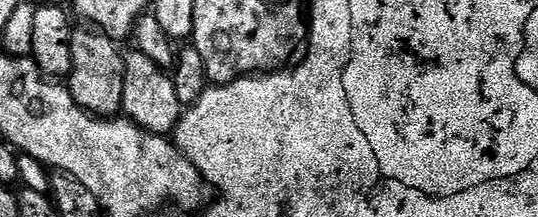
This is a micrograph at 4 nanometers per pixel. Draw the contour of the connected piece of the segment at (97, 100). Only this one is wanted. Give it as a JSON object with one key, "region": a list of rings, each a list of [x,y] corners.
{"region":[[[85,24],[78,25],[71,36],[71,72],[67,85],[74,100],[89,114],[115,118],[122,113],[125,54],[117,46],[120,45],[109,35]]]}

